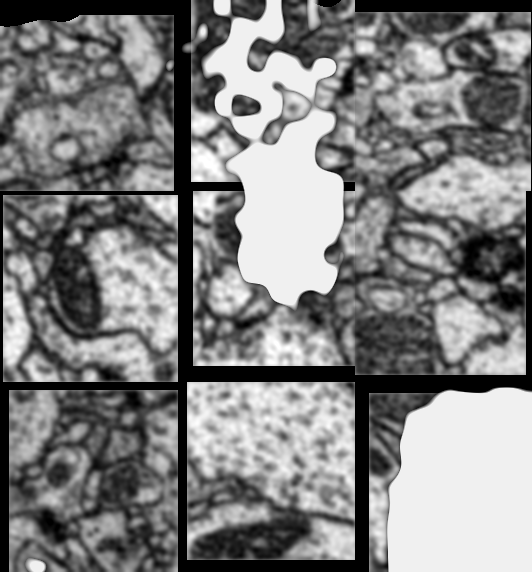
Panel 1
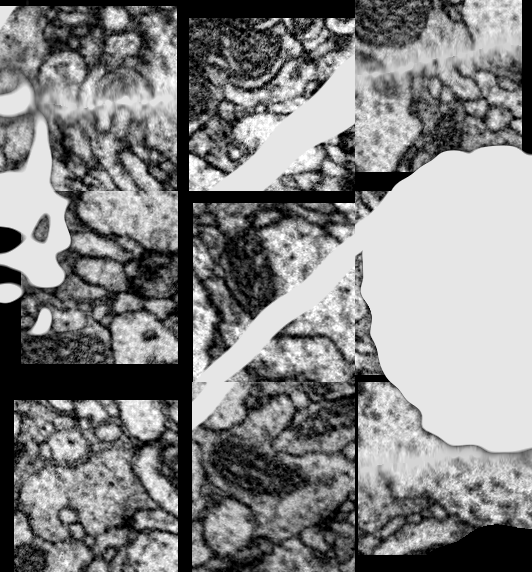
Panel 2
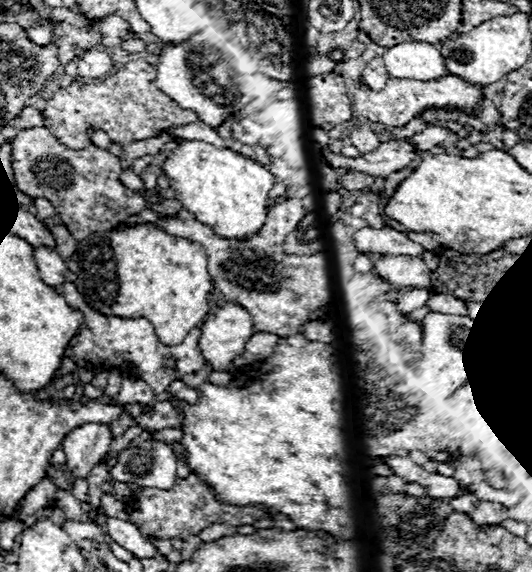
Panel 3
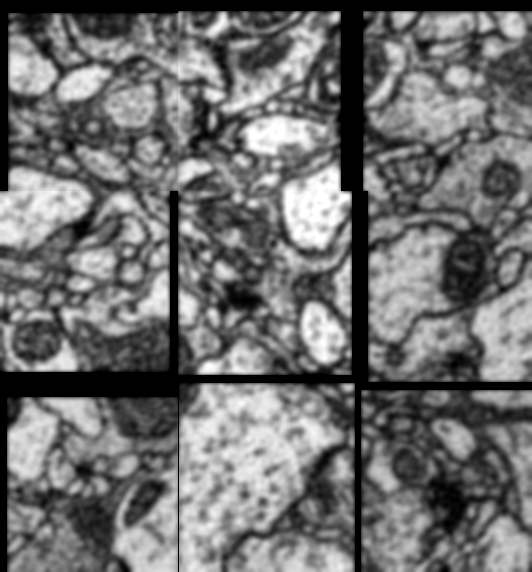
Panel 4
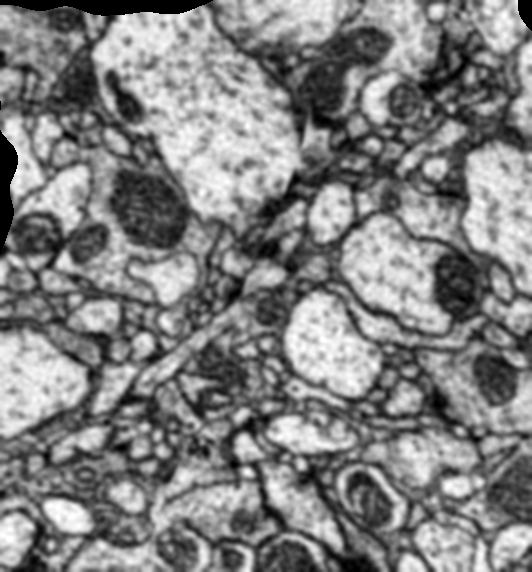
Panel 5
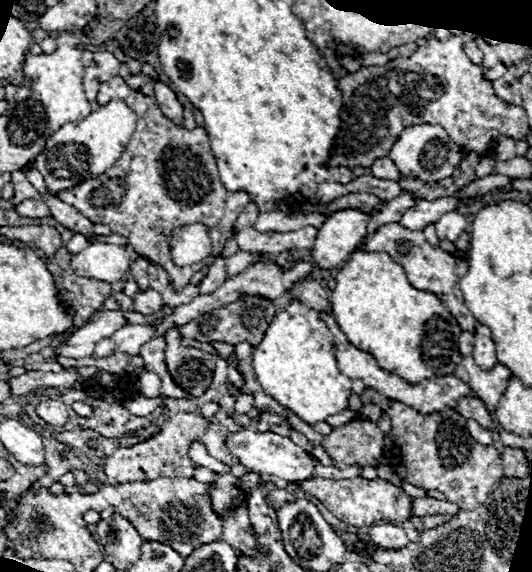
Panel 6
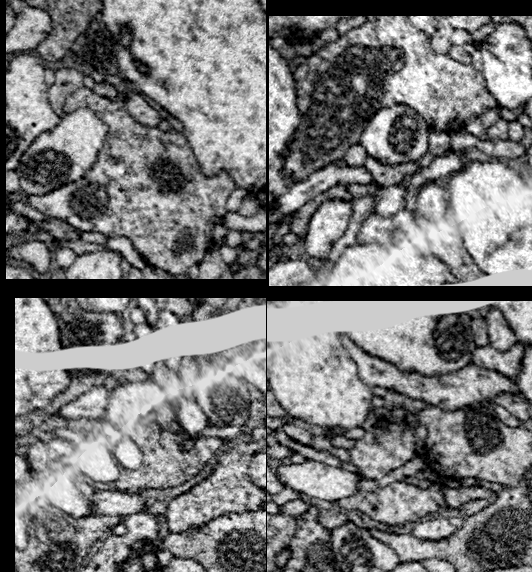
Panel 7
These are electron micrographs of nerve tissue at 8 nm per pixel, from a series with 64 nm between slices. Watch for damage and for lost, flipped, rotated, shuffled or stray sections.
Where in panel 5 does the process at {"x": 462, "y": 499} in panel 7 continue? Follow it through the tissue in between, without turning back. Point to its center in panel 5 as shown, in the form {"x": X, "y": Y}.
{"x": 490, "y": 443}

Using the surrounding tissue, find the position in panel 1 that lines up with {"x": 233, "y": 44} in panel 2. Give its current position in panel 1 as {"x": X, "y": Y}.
{"x": 252, "y": 10}

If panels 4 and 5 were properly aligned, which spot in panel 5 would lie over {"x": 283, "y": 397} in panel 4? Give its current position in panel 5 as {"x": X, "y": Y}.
{"x": 275, "y": 190}

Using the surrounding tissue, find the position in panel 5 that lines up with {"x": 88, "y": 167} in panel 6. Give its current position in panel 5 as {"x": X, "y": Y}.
{"x": 58, "y": 229}

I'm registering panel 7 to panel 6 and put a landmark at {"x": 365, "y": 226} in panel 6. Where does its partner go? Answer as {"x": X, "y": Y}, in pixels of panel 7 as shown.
{"x": 349, "y": 219}

